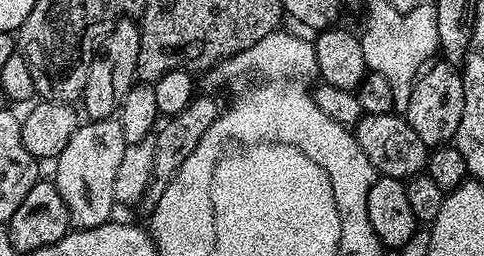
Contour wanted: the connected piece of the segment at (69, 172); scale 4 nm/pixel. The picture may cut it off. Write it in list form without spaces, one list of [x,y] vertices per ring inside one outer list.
[[[116,117],[98,118],[78,125],[67,148],[55,160],[57,171],[51,174],[57,183],[57,191],[67,204],[70,223],[78,230],[95,228],[110,221],[115,211],[115,176],[127,145],[123,128]]]

